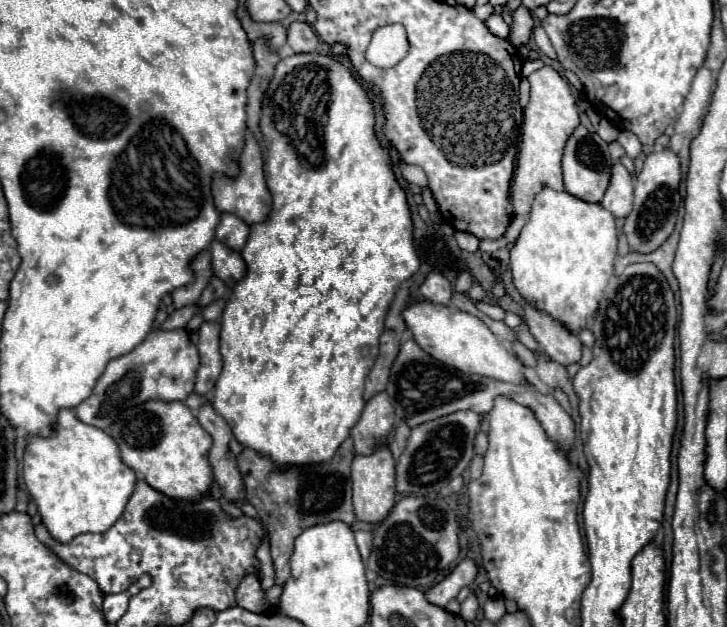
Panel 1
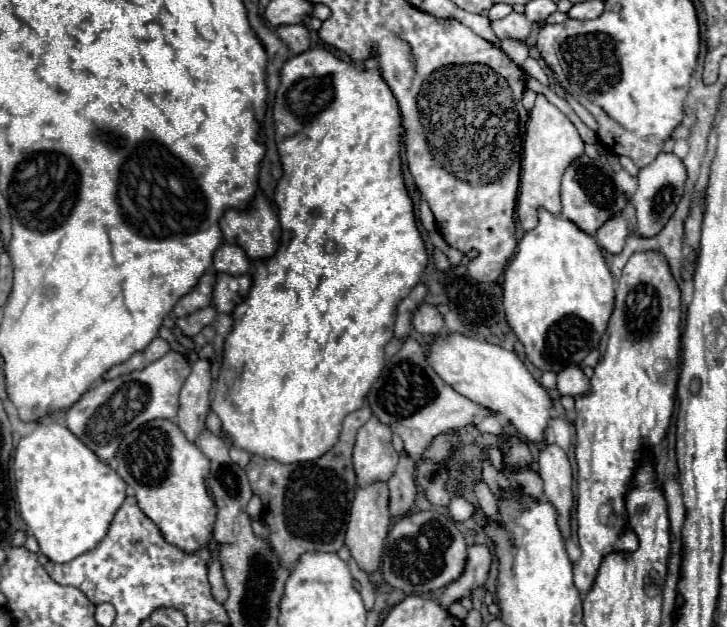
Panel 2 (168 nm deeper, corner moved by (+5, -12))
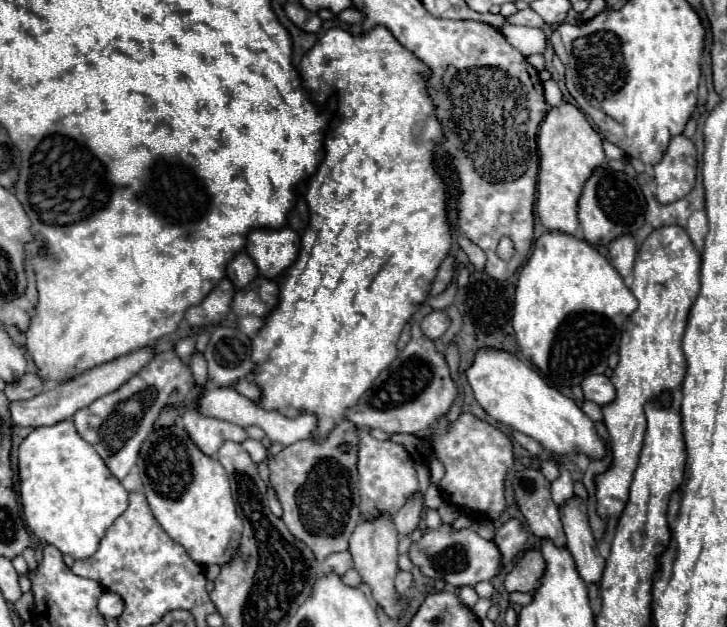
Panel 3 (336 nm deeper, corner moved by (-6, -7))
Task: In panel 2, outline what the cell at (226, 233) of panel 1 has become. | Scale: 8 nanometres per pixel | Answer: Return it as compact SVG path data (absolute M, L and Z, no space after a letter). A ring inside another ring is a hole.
M222 244L214 254L214 270L220 274L242 276L250 272L250 260L244 250L234 244Z

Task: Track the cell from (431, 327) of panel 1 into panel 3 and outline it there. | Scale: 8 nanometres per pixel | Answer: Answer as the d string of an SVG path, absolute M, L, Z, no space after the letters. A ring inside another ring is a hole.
M483 347L475 353L471 367L465 371L479 405L499 423L513 427L535 441L547 451L557 455L585 453L587 457L603 457L605 445L593 429L593 421L579 409L579 405L549 387L541 375L509 351L497 347Z

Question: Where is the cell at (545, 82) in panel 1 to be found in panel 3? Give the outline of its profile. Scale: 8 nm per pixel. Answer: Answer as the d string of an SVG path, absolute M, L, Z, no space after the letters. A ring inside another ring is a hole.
M561 103L551 107L539 127L537 135L539 149L539 177L537 177L537 205L535 211L539 221L549 231L577 233L577 199L581 195L583 183L587 175L599 163L605 161L605 153L601 147L601 135L589 125L587 117L571 103Z

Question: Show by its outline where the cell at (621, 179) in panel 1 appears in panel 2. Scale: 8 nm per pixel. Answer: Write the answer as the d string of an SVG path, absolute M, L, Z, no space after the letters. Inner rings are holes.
M614 216L610 218L598 232L596 232L596 242L602 250L610 252L610 254L620 254L626 238L628 238L628 226L626 220L622 216Z

